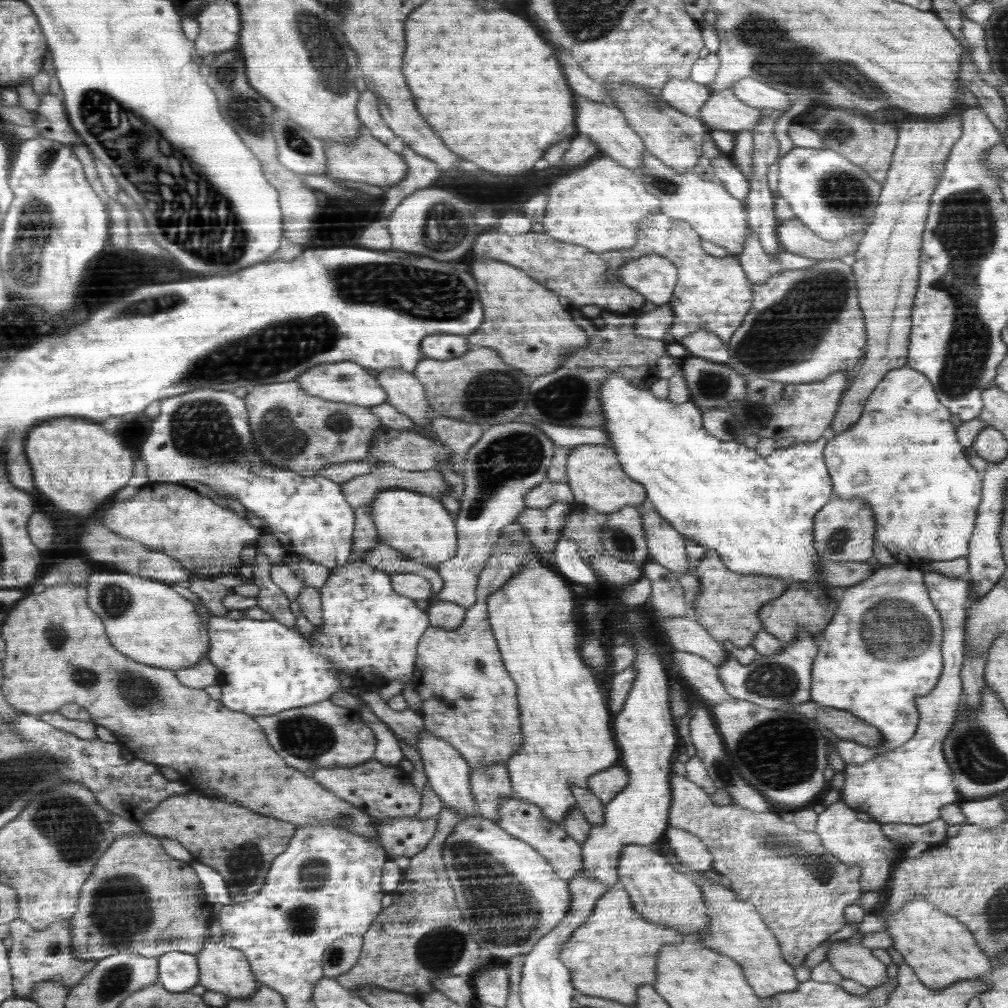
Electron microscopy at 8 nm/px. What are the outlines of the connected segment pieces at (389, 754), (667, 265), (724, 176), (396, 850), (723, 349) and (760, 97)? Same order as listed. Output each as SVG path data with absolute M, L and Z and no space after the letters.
M362 707L358 714L362 720L374 731L376 736L375 752L373 759L385 765L399 765L406 760L405 750L398 742L398 736L394 736L386 723L383 723L371 711L369 707Z
M646 254L622 265L622 282L642 292L650 306L669 302L676 286L678 268L666 257Z
M714 158L712 160L712 170L714 179L720 180L720 184L740 202L746 202L746 196L750 194L750 183L748 177L738 169L733 161L728 158Z
M437 817L426 820L380 819L381 847L390 858L414 856L424 850L437 831Z
M698 329L679 340L687 350L689 356L700 357L710 362L728 363L730 353L727 343L720 340L714 332Z
M746 77L737 80L733 86L730 86L742 102L756 108L771 108L777 111L787 112L792 104L788 93L763 83L754 78Z

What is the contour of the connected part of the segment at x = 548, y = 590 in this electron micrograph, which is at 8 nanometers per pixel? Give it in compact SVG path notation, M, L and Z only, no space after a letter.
M528 553L522 560L520 568L509 576L504 586L498 590L492 591L486 597L486 605L489 606L489 621L492 624L493 633L497 636L498 645L501 648L502 656L505 656L505 669L508 670L513 680L518 680L518 692L522 692L522 716L520 717L521 728L525 734L525 743L518 750L517 754L508 760L507 771L512 781L512 791L518 799L525 800L525 803L534 803L542 809L546 817L551 821L560 824L564 820L565 814L572 808L576 807L576 797L573 796L572 788L582 787L588 789L588 780L599 772L605 771L610 766L614 766L614 762L618 762L621 758L620 748L616 748L616 742L612 738L612 728L608 730L608 712L606 712L606 704L602 700L598 682L592 674L592 670L586 666L586 662L580 656L580 630L574 622L574 598L570 588L566 586L566 581L562 576L558 576L554 570L550 570L548 566L544 566L544 562L538 558L536 553Z

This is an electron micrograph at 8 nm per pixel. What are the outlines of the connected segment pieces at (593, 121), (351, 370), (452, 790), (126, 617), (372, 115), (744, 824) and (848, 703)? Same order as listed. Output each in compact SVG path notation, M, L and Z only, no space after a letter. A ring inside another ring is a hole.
M578 96L578 132L590 137L598 145L601 153L608 155L625 168L639 170L642 166L642 158L647 155L642 139L634 130L630 129L624 113L616 106Z
M343 360L342 362L317 364L299 374L296 382L302 384L302 389L312 396L320 396L324 400L339 403L366 405L370 408L378 404L388 404L387 392L378 384L375 376L368 372L368 369L352 362Z
M425 728L422 731L421 746L417 750L420 753L423 769L427 776L428 784L437 792L437 795L443 800L443 806L458 811L462 819L478 815L474 806L476 797L473 796L471 780L471 770L469 761L465 759L452 745L446 744L438 736L430 734Z
M101 570L91 576L88 589L90 606L107 624L113 645L130 658L176 673L207 658L211 638L198 628L194 604L182 598L171 583L130 572Z
M366 89L360 94L360 100L357 103L358 117L361 118L372 136L387 146L393 141L395 135L382 119L377 104L376 95L371 90Z
M674 773L670 781L673 800L669 808L669 826L690 831L708 847L713 856L712 868L728 876L732 890L738 892L742 900L754 904L762 916L766 916L765 924L780 941L784 959L791 965L795 968L800 966L809 952L826 945L826 940L834 940L834 936L838 936L838 932L842 932L842 928L851 923L846 920L846 908L852 903L860 904L862 896L866 896L860 884L861 868L844 864L830 854L814 830L798 830L797 825L790 823L786 816L780 816L778 812L754 812L732 804L718 806L711 801L709 793L686 776Z
M897 563L878 569L865 581L847 587L839 602L836 616L818 639L820 646L814 659L812 673L812 702L851 712L860 720L875 726L882 732L884 744L880 748L866 748L857 741L838 739L831 731L824 730L827 740L825 752L830 753L830 764L835 772L844 771L844 765L864 764L877 756L902 747L917 734L920 722L914 700L926 696L940 682L942 671L942 626L937 608L930 601L919 568Z

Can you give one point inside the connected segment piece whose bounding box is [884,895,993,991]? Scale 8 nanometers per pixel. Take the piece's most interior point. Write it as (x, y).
(942, 951)

